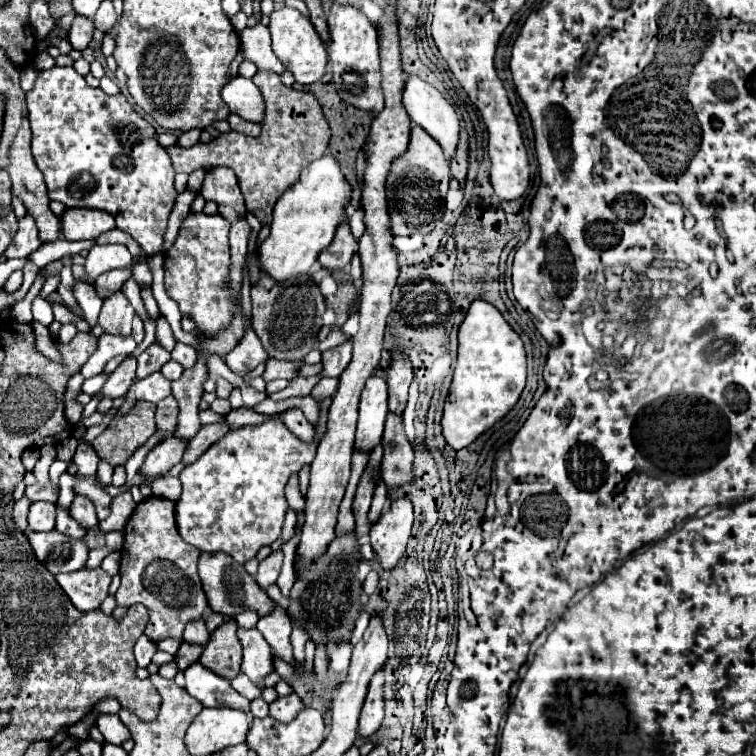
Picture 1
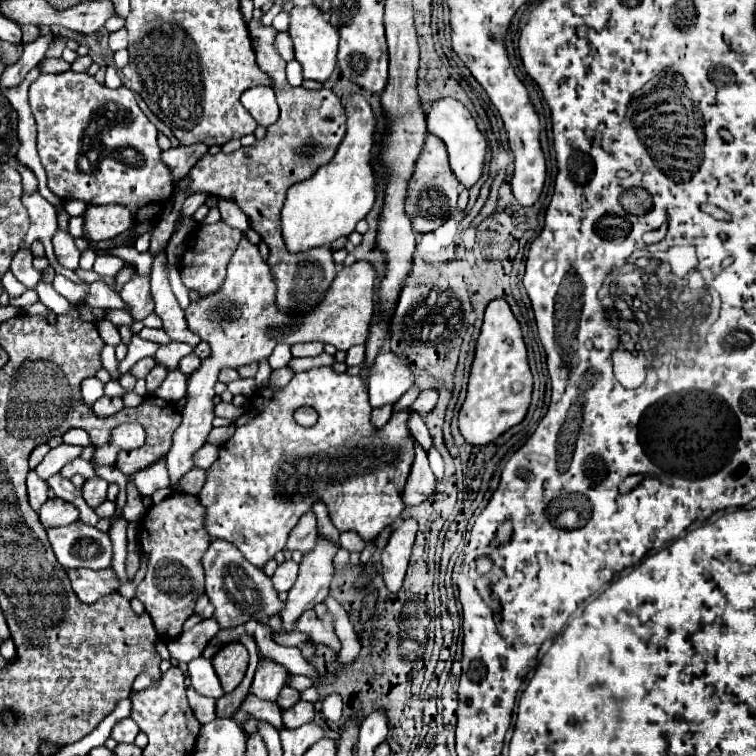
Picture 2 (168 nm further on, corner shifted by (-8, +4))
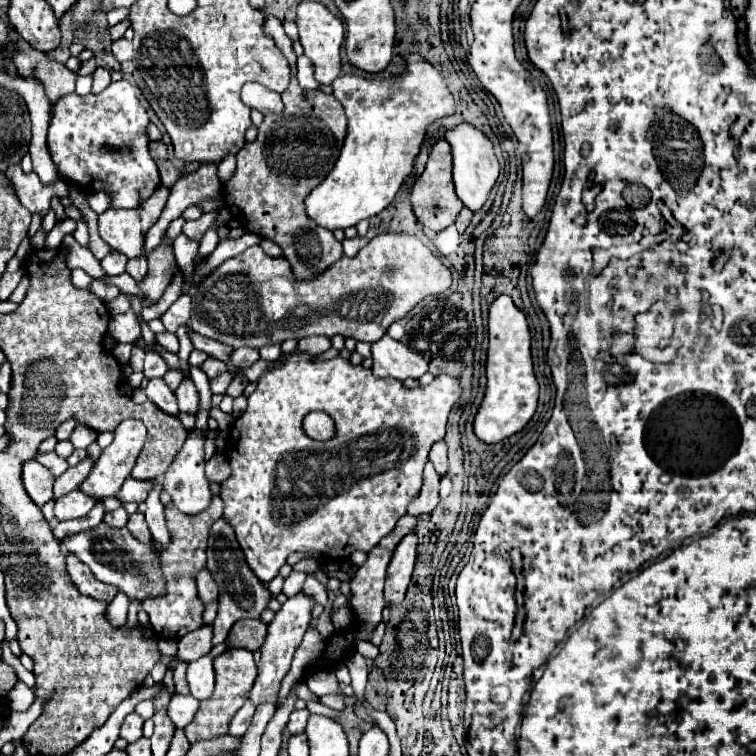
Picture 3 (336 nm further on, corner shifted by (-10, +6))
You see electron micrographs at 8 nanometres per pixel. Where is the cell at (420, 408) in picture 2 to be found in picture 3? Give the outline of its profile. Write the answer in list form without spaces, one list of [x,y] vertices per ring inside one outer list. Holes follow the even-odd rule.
[[[295,349],[291,353],[281,353],[277,363],[279,365],[271,365],[261,375],[261,379],[257,381],[257,389],[249,395],[247,411],[233,423],[231,437],[237,437],[237,447],[227,449],[227,457],[231,461],[233,473],[231,473],[231,477],[227,481],[221,483],[221,499],[225,503],[223,517],[233,525],[233,529],[237,533],[237,541],[239,541],[243,553],[245,553],[247,565],[257,575],[257,579],[261,583],[265,583],[265,585],[271,583],[279,575],[279,569],[285,565],[285,559],[287,559],[289,553],[295,553],[295,551],[299,551],[299,553],[319,553],[327,561],[339,561],[339,559],[345,561],[345,559],[351,557],[353,551],[369,553],[385,535],[389,535],[395,529],[395,523],[399,521],[399,517],[403,517],[407,513],[407,505],[419,495],[421,485],[423,485],[423,467],[429,461],[431,445],[445,437],[447,417],[449,417],[453,405],[461,397],[461,383],[455,377],[449,377],[449,375],[437,375],[429,385],[419,385],[419,387],[407,389],[403,383],[375,377],[371,373],[371,369],[365,369],[363,365],[351,365],[351,361],[343,359],[343,357],[323,361],[323,359],[317,359],[315,355],[307,355],[307,353],[299,351],[299,349]],[[311,411],[323,411],[335,421],[337,435],[333,439],[329,439],[329,441],[313,441],[313,439],[309,439],[305,435],[303,417],[307,413],[311,413]]]

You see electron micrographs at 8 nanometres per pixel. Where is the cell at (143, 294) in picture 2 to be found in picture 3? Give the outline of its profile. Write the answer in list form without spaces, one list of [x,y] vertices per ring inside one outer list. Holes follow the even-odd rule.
[[[163,241],[159,247],[147,253],[147,261],[149,261],[149,273],[139,283],[139,287],[145,291],[147,301],[159,301],[179,269],[173,255],[173,245],[167,245],[167,241]]]

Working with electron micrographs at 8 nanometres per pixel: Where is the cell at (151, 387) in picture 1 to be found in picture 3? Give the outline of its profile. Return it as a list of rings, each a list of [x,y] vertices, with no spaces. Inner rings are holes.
[[[183,379],[183,383],[175,391],[175,397],[179,401],[181,413],[189,413],[189,415],[197,415],[199,413],[199,393],[197,393],[197,389],[195,389],[191,379]]]

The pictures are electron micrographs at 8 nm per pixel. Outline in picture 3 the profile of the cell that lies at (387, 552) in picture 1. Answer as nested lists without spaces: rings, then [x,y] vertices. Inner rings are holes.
[[[411,533],[403,537],[403,541],[397,545],[391,563],[387,567],[385,601],[389,605],[399,605],[405,599],[405,591],[415,567],[415,557],[417,557],[417,535]]]

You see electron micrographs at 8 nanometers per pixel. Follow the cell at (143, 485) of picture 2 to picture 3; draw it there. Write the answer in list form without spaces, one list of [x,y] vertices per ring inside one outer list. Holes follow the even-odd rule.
[[[127,477],[127,481],[123,483],[123,487],[119,489],[119,493],[115,495],[123,505],[125,503],[141,503],[147,499],[147,493],[151,489],[151,481],[135,481],[133,477]]]

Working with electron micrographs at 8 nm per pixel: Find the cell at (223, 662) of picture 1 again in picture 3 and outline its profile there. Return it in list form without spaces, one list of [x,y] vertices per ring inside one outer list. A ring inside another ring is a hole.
[[[227,649],[223,655],[215,657],[215,693],[211,699],[203,701],[199,705],[199,711],[195,713],[193,721],[183,729],[185,737],[189,743],[201,741],[205,737],[219,737],[219,735],[227,735],[229,731],[229,721],[233,719],[233,715],[243,707],[243,703],[249,699],[249,691],[251,685],[257,677],[257,667],[253,661],[253,653],[247,649]]]

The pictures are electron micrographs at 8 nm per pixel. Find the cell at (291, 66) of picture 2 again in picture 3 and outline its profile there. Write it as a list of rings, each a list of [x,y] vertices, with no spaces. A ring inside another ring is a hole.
[[[301,55],[297,61],[297,81],[303,89],[319,89],[319,85],[321,85],[319,81],[315,81],[311,59],[305,55]]]

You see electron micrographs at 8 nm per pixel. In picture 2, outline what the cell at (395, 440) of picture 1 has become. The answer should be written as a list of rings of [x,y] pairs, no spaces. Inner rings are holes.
[[[415,441],[415,459],[413,459],[413,467],[409,471],[409,479],[405,483],[403,501],[405,501],[405,505],[419,505],[433,493],[433,489],[435,489],[435,475],[429,469],[427,453]]]

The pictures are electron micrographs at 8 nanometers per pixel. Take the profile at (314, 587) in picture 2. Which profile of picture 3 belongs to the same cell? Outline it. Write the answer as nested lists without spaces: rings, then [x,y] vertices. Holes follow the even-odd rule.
[[[303,593],[287,599],[281,609],[275,613],[273,621],[269,623],[269,631],[267,631],[267,639],[263,643],[263,647],[259,649],[261,651],[261,661],[259,661],[259,675],[255,679],[255,685],[249,693],[249,699],[255,707],[259,707],[261,703],[277,703],[277,695],[279,695],[279,687],[281,687],[281,681],[283,677],[289,673],[289,667],[291,667],[291,659],[293,659],[293,653],[297,651],[305,631],[309,629],[311,625],[311,609],[313,609],[315,601],[311,597],[305,597]]]

